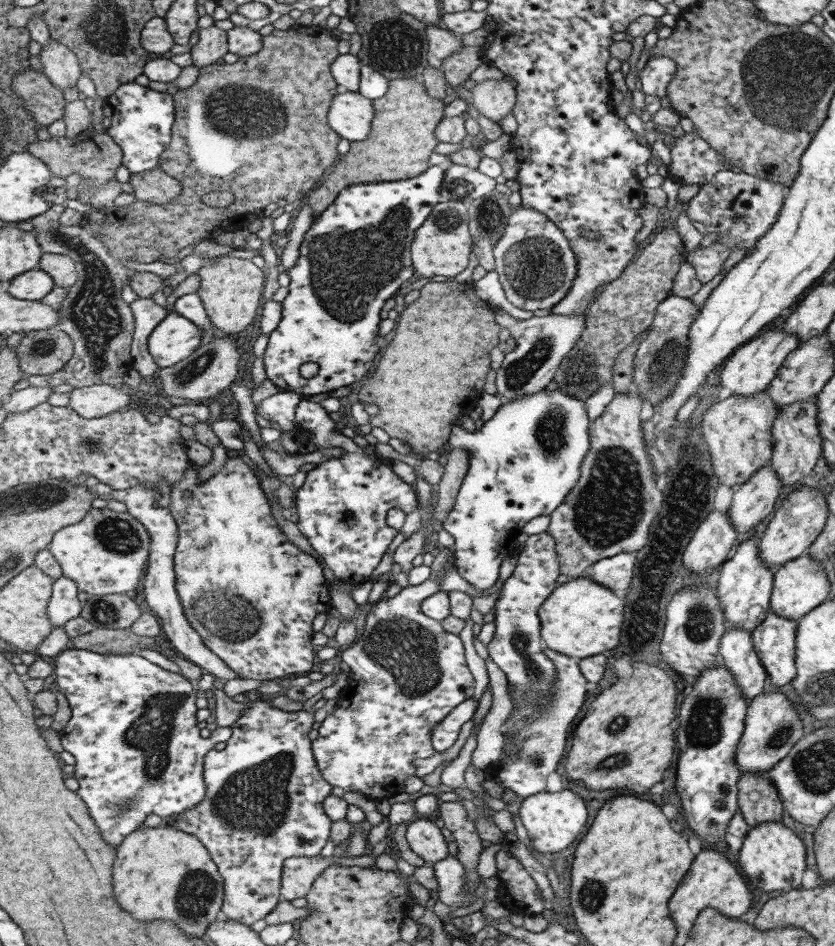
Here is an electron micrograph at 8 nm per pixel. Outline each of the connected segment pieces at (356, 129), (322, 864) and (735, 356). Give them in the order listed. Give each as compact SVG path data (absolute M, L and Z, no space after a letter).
M341 89L330 102L326 121L341 139L355 142L367 138L373 115L372 100Z
M334 853L328 857L315 855L286 858L282 862L282 871L280 872L280 899L290 901L295 898L304 898L315 877L331 864L371 869L375 867L374 858L369 853L351 857Z
M768 325L759 335L752 338L745 345L735 349L716 371L713 384L729 390L729 394L749 396L766 390L768 384L775 378L777 371L785 357L799 346L799 339L793 335L783 333L783 328Z

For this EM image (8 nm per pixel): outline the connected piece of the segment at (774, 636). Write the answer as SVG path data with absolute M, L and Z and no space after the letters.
M768 611L763 622L750 631L753 650L773 686L783 686L795 676L796 622Z

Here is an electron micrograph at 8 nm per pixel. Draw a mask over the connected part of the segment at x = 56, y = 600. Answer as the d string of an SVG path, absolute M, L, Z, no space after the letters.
M58 576L52 582L52 591L46 609L52 629L63 626L69 619L80 616L81 602L77 599L78 588L70 578Z

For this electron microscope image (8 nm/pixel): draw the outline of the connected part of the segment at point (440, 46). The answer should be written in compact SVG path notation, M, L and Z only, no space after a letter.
M428 24L425 27L426 39L428 42L426 61L429 68L441 71L441 61L454 52L457 52L461 47L461 39L446 31L441 25Z

